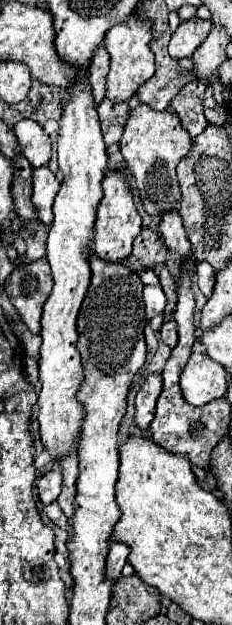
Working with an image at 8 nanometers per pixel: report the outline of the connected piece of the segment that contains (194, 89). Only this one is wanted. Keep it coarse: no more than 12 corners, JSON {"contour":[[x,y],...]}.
{"contour":[[201,80],[171,100],[183,128],[195,138],[207,128]]}

